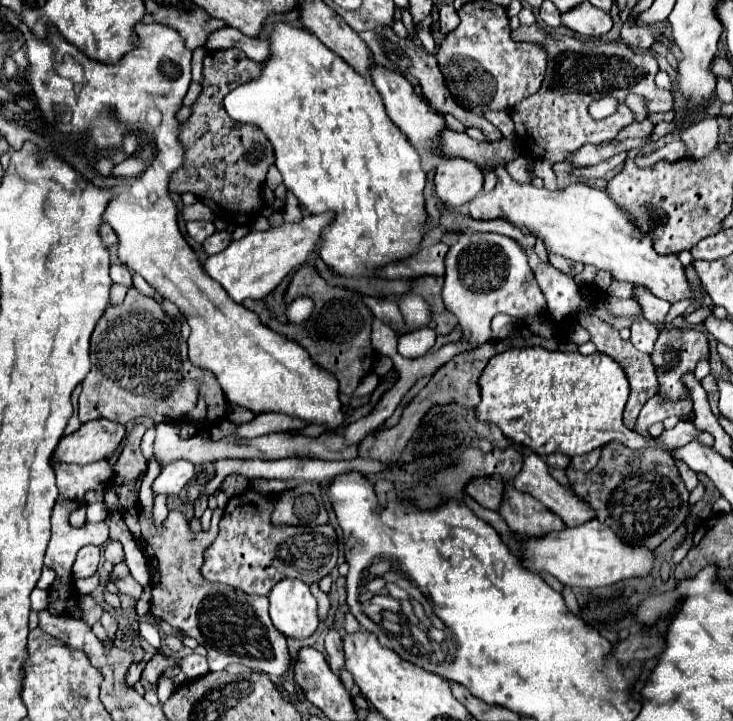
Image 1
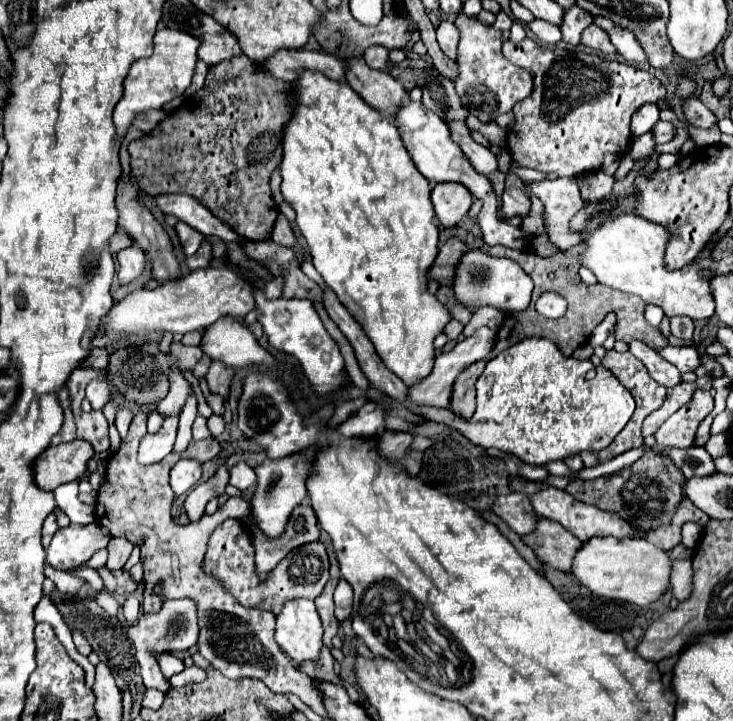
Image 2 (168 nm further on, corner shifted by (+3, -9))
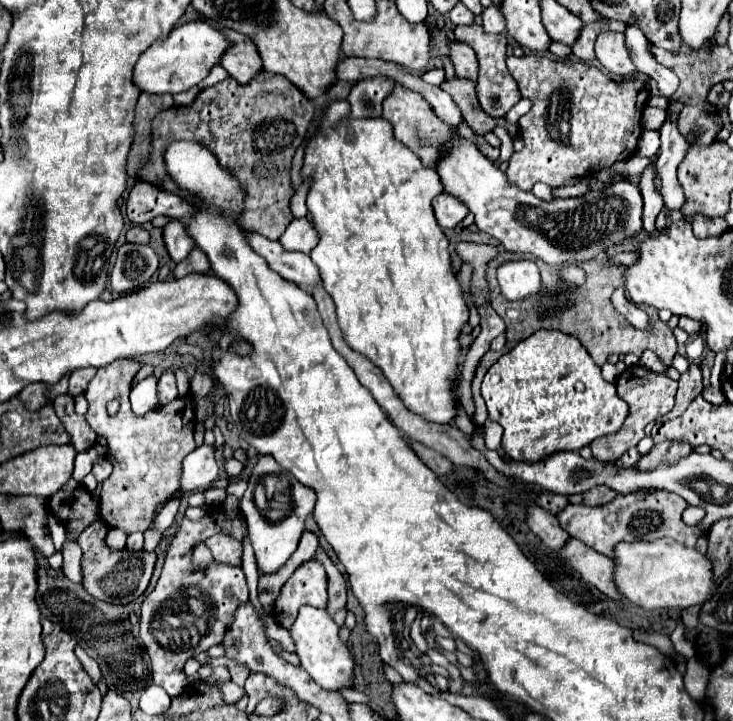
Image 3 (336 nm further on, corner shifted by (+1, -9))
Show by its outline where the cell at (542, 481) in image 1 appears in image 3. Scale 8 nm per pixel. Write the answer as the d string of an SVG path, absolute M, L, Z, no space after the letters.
M659 491L653 495L639 495L639 493L631 493L627 497L619 495L615 501L607 503L607 505L599 505L599 507L587 507L587 505L567 505L565 509L561 509L557 513L557 521L559 525L563 525L563 529L575 537L581 539L585 545L589 545L591 549L613 557L613 547L619 541L655 541L661 537L671 537L687 547L695 547L695 541L699 539L699 529L697 527L689 527L685 529L685 523L681 519L681 513L687 509L687 501L683 501L683 497L679 497L677 493L667 493L667 491Z

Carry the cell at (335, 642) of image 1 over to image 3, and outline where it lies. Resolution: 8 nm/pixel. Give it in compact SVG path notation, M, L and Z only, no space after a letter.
M319 551L319 553L315 555L315 559L319 559L319 561L325 565L325 571L327 571L327 577L329 577L327 613L329 613L329 615L335 615L337 611L345 609L345 603L347 603L347 585L345 585L345 579L343 579L341 571L331 563L331 559L327 557L325 551Z

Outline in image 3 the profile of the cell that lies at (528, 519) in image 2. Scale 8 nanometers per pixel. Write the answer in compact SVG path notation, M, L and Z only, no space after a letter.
M541 507L527 509L527 525L551 549L561 549L567 541L567 533L561 529L555 515Z

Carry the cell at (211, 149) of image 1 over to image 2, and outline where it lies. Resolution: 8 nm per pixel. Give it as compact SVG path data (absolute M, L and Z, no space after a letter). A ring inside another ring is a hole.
M245 55L223 61L209 69L205 87L183 103L179 115L167 115L153 131L129 143L131 173L147 195L191 195L243 237L267 241L279 215L269 177L281 163L281 133L293 109L291 83L271 77ZM213 77L225 79L217 83Z

